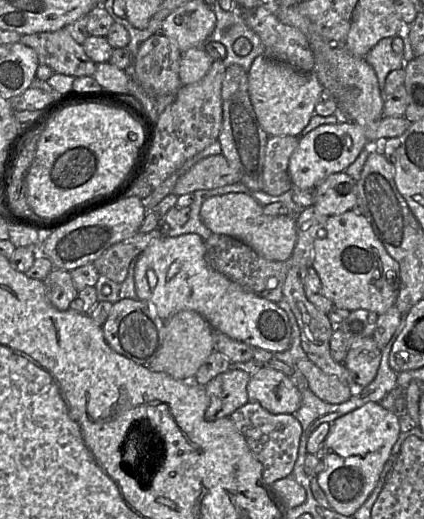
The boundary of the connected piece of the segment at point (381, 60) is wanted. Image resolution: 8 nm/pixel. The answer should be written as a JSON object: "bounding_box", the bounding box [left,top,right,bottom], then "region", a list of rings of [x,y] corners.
{"bounding_box":[365,37,405,92],"region":[[[393,37],[381,39],[365,56],[376,73],[382,92],[388,74],[393,70],[403,69],[405,65],[403,55],[394,52],[392,42]]]}

